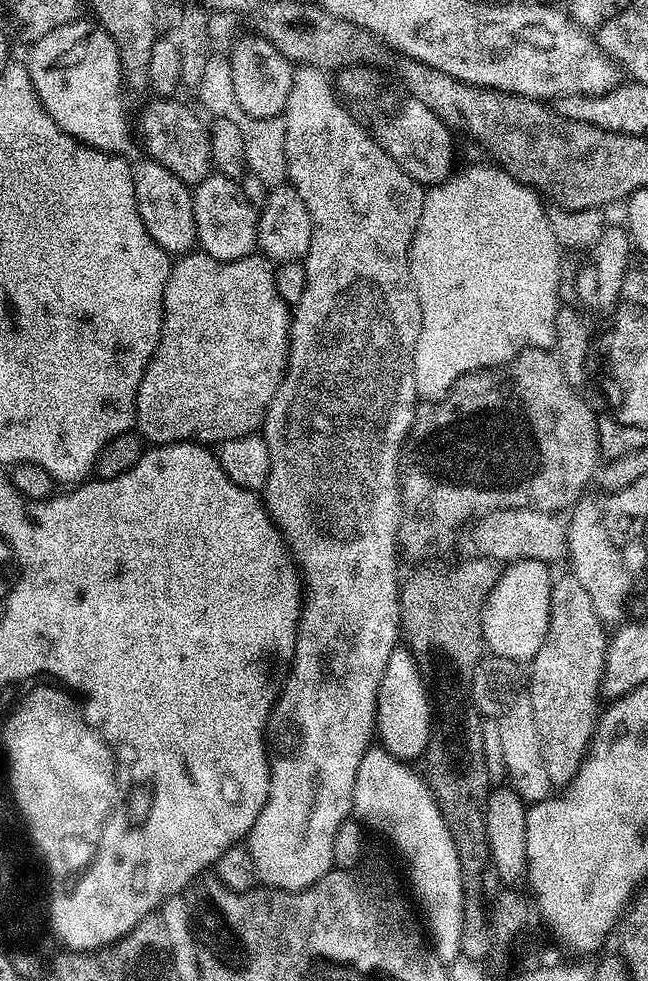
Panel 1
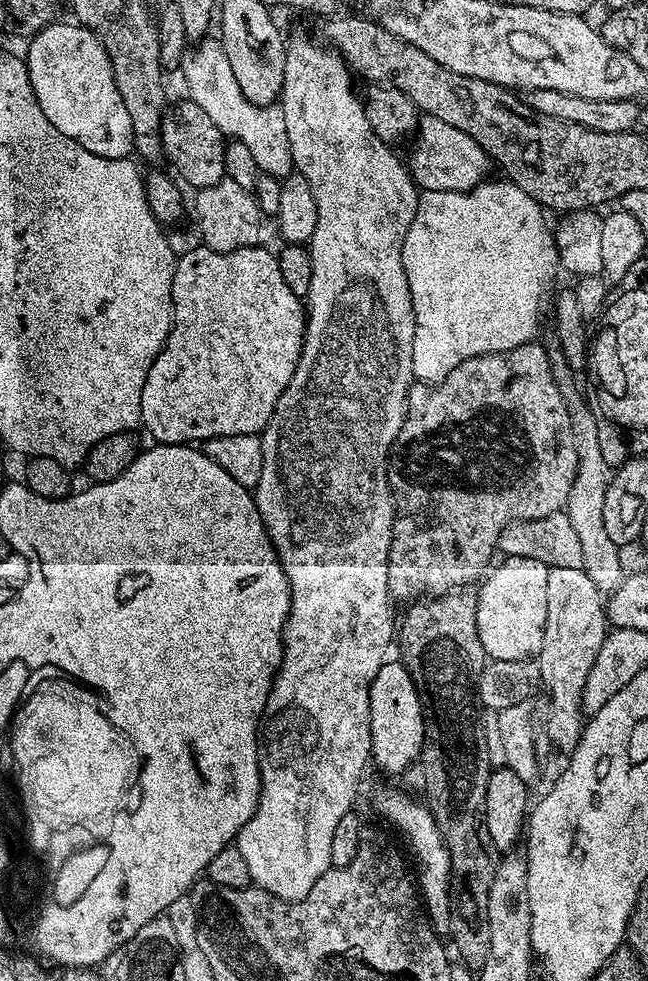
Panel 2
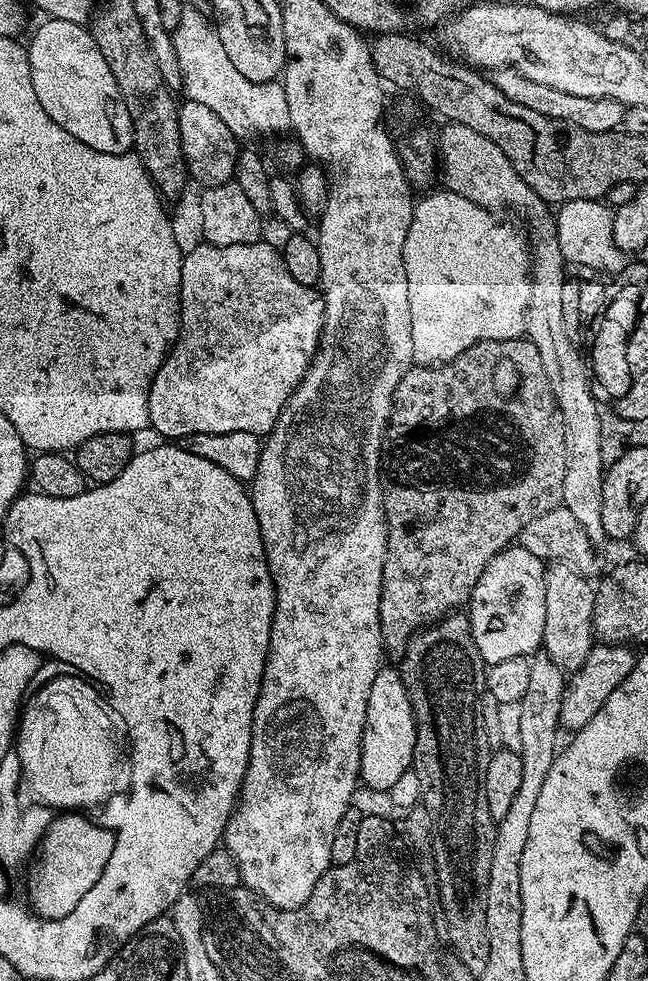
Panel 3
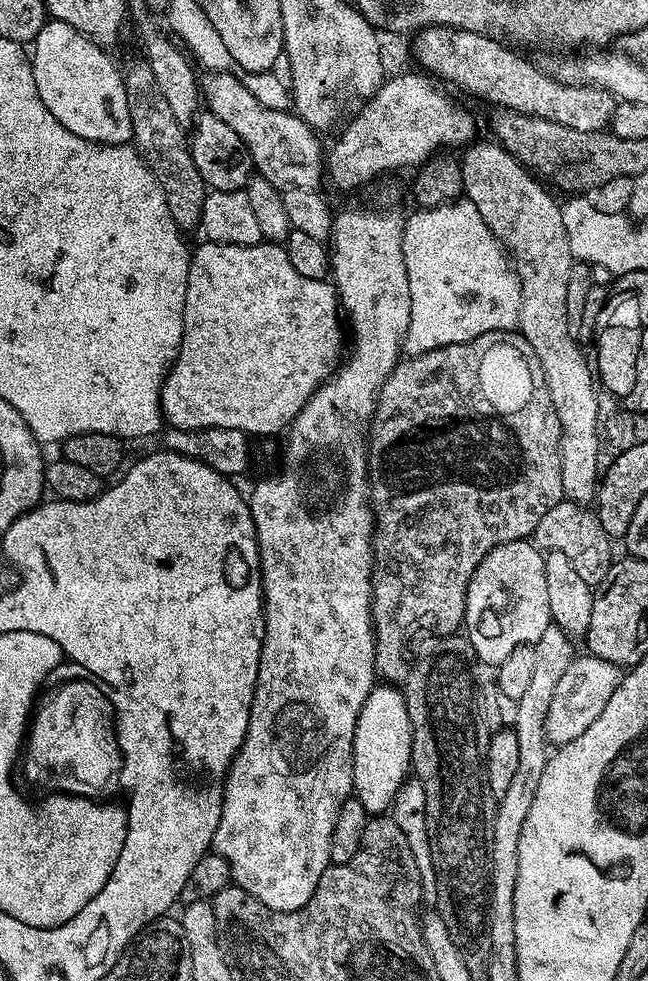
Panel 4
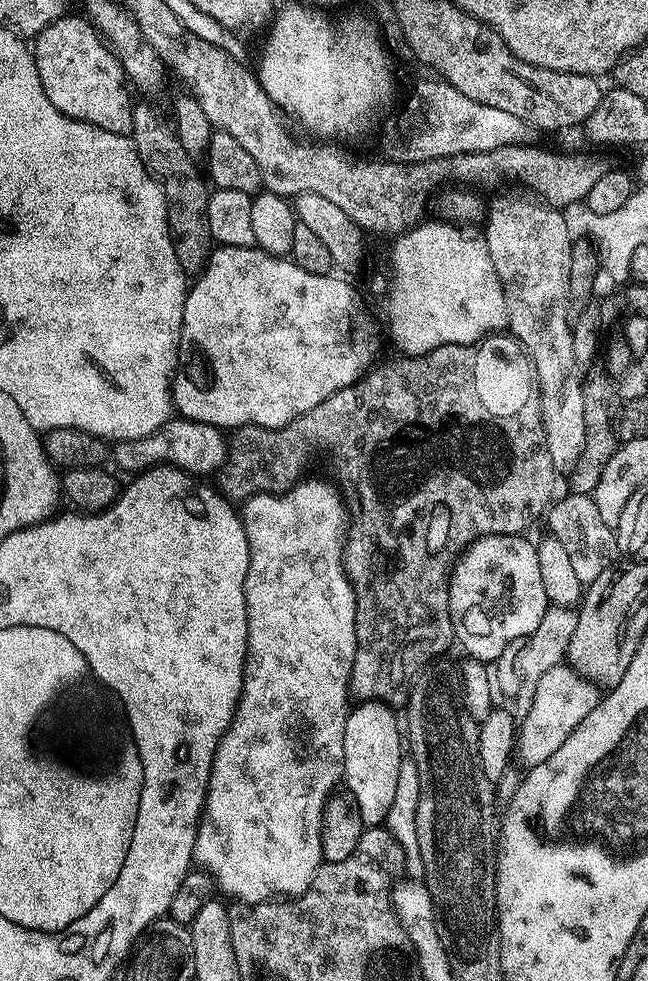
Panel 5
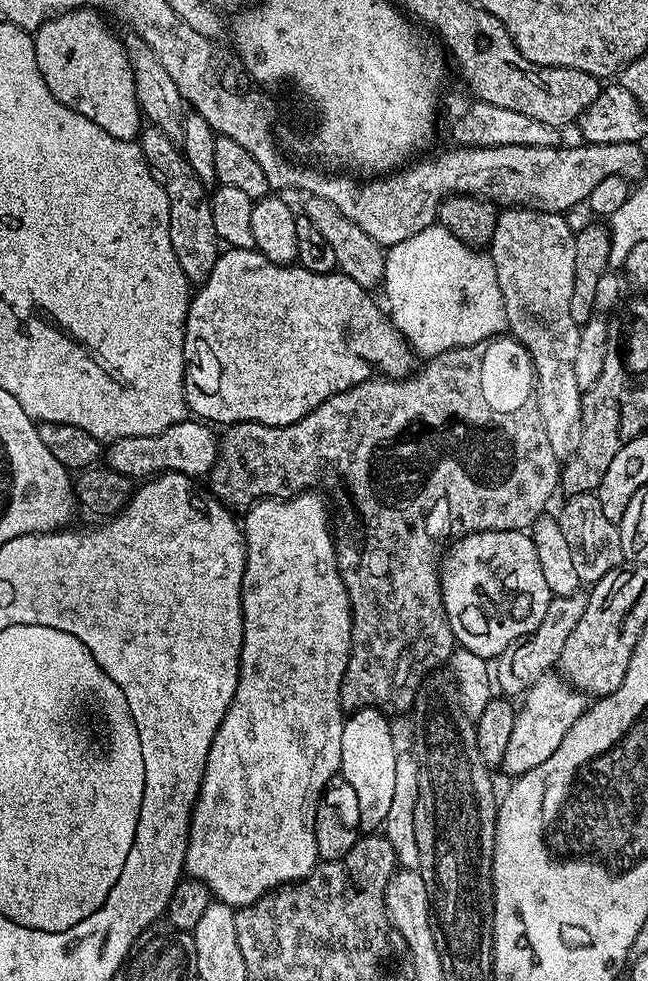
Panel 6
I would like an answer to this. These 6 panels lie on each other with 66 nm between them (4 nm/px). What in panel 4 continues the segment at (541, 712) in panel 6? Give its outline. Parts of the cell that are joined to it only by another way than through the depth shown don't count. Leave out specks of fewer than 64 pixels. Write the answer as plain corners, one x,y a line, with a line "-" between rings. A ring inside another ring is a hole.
591,654
577,655
570,666
566,666
566,674
562,674
558,684
554,686
554,696
550,698
550,706
546,710
546,734
549,745
559,746
566,742
574,742
578,734
582,734
592,725
594,718
602,714
606,702
610,702
614,690
618,690
622,669
616,664
606,662

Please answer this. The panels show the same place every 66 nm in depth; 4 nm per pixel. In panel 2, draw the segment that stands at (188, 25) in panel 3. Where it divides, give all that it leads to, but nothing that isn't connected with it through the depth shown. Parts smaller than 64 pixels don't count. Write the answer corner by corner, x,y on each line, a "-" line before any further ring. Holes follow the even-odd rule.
205,38
195,45
196,48
187,53
182,61
182,73
184,72
184,84
188,87
187,95
202,110
206,110
206,115
214,121
214,126
222,130
225,137
241,140
250,149
250,154
254,154
254,162
257,169
266,175
277,178
285,178
294,172
292,167
292,155
290,154
290,142
286,138
286,118
278,106
261,106
252,104
242,94
238,82
234,79
234,70
230,70
230,58
226,58
223,44
212,38

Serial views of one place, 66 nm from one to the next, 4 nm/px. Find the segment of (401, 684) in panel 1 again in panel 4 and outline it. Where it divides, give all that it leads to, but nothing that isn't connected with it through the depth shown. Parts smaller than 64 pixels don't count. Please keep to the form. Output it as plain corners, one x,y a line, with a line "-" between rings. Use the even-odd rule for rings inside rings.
396,686
373,687
366,702
362,702
362,710
358,710
358,720
354,726
354,742
352,743
352,790
354,798
358,802
362,802
362,806
370,814
387,813
393,807
395,796
409,775
411,763
412,727
410,726
410,714
406,710
403,691

